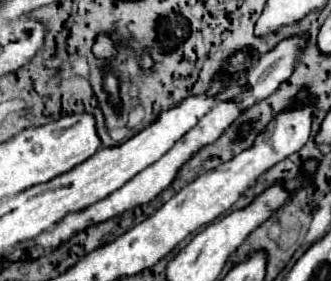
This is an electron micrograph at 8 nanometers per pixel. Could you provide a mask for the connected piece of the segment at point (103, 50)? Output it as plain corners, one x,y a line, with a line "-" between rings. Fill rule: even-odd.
99,35
97,41
95,41
95,45
93,45
93,53
97,57
115,57
117,49
115,49
115,45
113,45
113,41
111,41
109,35

